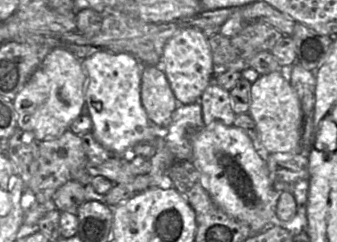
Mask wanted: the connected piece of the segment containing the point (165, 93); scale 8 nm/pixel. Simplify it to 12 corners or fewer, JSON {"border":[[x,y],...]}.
{"border":[[145,66],[141,103],[167,128],[177,108],[165,73]]}

